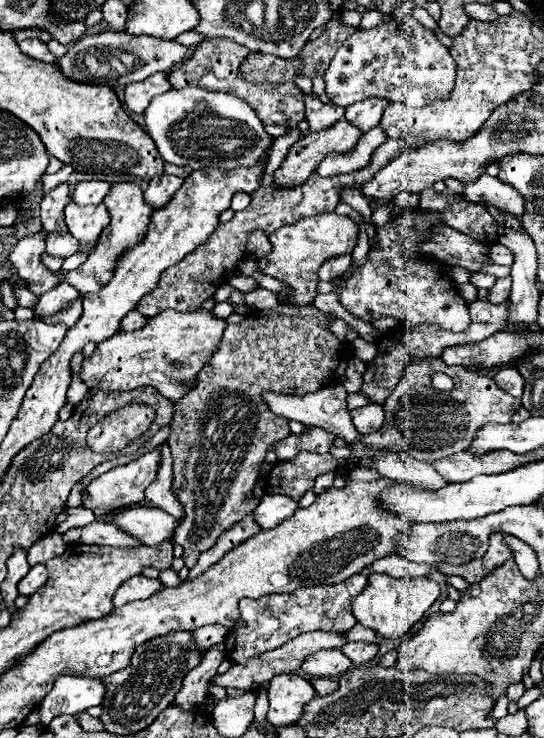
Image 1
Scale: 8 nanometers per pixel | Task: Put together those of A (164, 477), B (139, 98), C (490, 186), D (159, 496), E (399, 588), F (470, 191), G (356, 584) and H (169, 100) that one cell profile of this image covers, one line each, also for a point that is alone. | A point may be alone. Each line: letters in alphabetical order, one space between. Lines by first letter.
A D
B
C F
E
G
H

